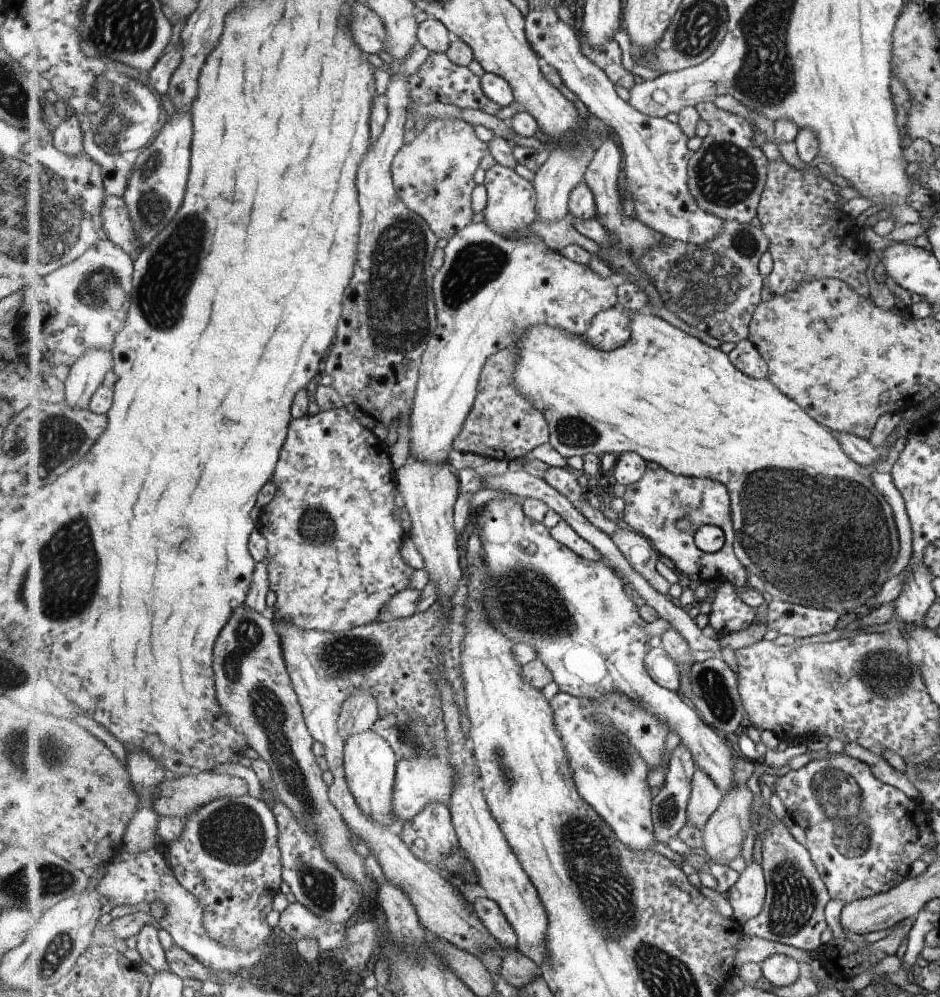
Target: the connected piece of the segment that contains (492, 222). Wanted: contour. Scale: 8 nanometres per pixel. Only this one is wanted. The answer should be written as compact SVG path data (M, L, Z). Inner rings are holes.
M496 163L485 172L483 182L488 190L488 205L483 212L484 221L493 232L509 238L531 238L538 222L538 194L533 182L519 176L514 169Z

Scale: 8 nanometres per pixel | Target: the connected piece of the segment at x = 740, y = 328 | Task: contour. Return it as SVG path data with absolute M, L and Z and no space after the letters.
M738 220L725 221L724 229L718 234L718 237L711 242L699 247L693 243L672 240L662 247L651 249L647 254L644 254L643 258L640 259L640 267L646 272L647 276L651 278L651 281L653 281L653 284L656 286L656 289L662 297L663 304L669 311L673 312L689 326L693 326L698 330L703 330L703 332L707 332L707 334L719 339L721 343L734 342L737 344L738 342L750 338L750 326L752 324L754 312L762 303L761 298L763 298L763 296L761 296L761 292L763 292L763 286L766 286L766 284L764 276L759 272L759 260L761 260L761 256L769 250L769 245L770 240L767 238L767 235L764 233L761 226L751 226L750 223L742 223Z

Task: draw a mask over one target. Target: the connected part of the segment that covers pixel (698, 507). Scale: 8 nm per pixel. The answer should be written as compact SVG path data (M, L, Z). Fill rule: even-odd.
M648 461L644 477L626 487L623 498L623 524L646 536L683 581L693 585L703 579L718 578L733 583L738 590L749 586L748 568L734 549L737 535L728 486L713 479L673 474L657 462ZM685 519L691 522L691 526L683 530L680 522ZM705 525L716 526L725 534L725 543L716 553L705 553L701 546L697 546L697 530Z

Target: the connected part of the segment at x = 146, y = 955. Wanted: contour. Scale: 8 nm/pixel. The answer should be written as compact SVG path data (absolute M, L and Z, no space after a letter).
M153 924L143 926L137 935L135 954L148 963L155 972L169 969L166 950L160 941L160 934Z

